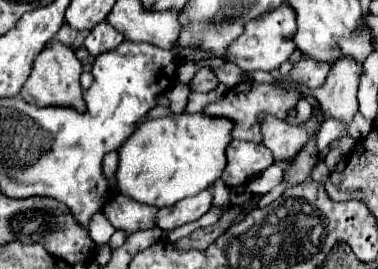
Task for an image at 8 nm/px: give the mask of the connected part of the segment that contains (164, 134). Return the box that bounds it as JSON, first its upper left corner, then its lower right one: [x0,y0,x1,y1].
[115,112,233,208]

